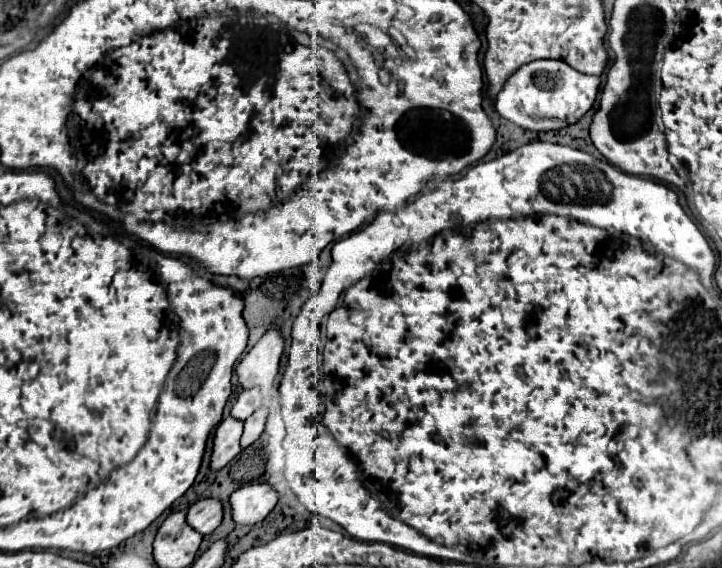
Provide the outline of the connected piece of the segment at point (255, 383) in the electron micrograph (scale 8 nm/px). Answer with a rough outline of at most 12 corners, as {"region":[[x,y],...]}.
{"region":[[266,331],[236,367],[244,389],[272,385],[284,353]]}

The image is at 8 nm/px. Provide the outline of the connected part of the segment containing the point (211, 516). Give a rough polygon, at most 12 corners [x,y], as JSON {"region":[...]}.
{"region":[[200,499],[188,523],[208,535],[222,523],[220,499]]}

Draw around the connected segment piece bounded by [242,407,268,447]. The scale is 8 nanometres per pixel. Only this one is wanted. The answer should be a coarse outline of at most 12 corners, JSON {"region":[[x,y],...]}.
{"region":[[266,407],[244,421],[242,447],[254,443],[268,417]]}

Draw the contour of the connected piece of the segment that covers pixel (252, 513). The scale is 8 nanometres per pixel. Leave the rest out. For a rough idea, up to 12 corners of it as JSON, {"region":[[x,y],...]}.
{"region":[[248,483],[230,497],[238,525],[260,523],[276,505],[268,483]]}

